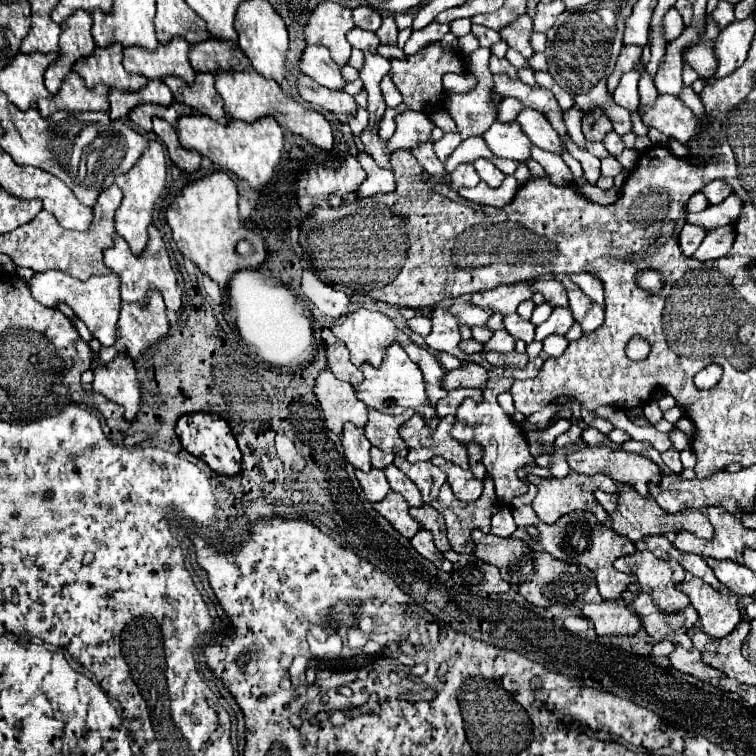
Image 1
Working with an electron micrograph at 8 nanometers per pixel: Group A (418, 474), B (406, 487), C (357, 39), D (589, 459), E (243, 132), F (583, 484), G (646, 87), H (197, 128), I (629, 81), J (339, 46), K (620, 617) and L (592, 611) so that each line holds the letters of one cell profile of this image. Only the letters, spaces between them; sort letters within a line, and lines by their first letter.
A
B
C
D
E H
F
G
I
J
K L

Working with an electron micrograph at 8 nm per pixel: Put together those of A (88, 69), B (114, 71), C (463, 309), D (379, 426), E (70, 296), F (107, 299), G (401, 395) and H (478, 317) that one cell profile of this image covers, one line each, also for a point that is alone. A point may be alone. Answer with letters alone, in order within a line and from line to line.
A B
C H
D
E F
G

